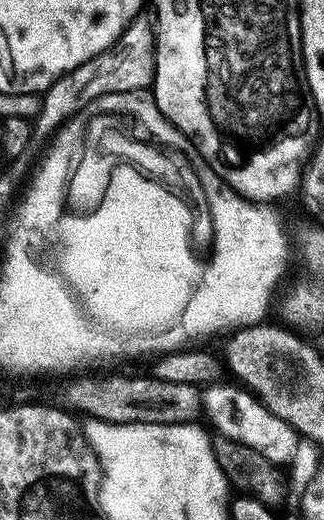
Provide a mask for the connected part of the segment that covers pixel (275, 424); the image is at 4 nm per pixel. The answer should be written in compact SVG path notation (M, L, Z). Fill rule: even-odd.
M209 384L200 391L201 409L204 417L209 417L209 422L216 433L227 436L239 444L247 444L247 448L255 448L268 462L282 464L289 462L297 454L299 435L279 416L275 416L262 404L254 394L240 385L221 386L222 384Z

